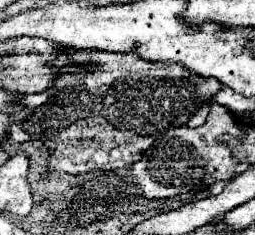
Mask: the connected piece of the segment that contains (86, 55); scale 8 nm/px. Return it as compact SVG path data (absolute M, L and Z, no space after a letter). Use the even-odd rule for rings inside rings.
M69 50L53 60L57 70L53 86L47 90L49 102L39 106L25 122L23 130L33 136L33 140L51 140L55 148L49 150L49 170L59 170L67 174L85 174L89 170L117 170L137 162L155 138L167 132L167 128L183 126L191 116L207 104L219 90L221 82L203 78L189 72L183 64L163 64L141 58L137 52L115 54L105 50Z

